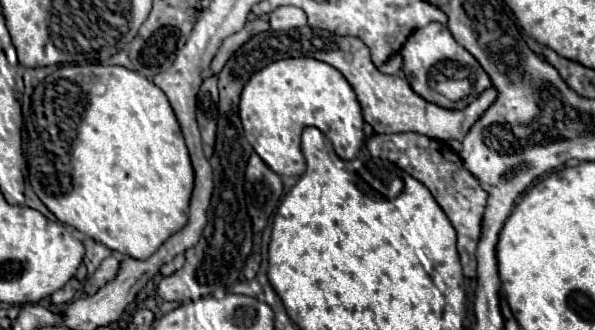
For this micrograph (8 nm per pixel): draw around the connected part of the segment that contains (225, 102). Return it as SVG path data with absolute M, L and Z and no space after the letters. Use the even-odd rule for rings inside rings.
M308 25L300 29L288 29L288 31L264 31L254 35L248 43L244 43L224 65L224 69L218 75L218 91L220 91L220 117L218 117L218 137L216 137L216 147L214 155L210 159L210 165L214 169L214 195L210 203L210 213L208 213L208 225L198 241L196 247L190 247L186 251L186 263L180 271L172 273L170 277L162 277L158 283L158 295L166 301L192 301L200 297L204 291L210 293L210 287L216 287L218 281L218 269L222 263L222 289L230 287L236 283L238 273L244 267L246 257L250 255L252 249L252 225L250 217L246 213L246 201L244 201L244 169L250 153L254 151L252 145L246 141L240 119L238 119L238 99L244 83L256 73L258 69L266 67L272 61L278 59L288 59L288 57L312 57L318 61L324 61L332 67L336 67L346 81L352 85L360 107L364 121L374 127L376 133L420 133L438 141L450 141L458 139L462 141L470 127L484 115L484 111L496 101L498 91L494 87L486 89L478 99L474 99L468 107L460 111L444 109L438 107L420 95L412 91L406 79L386 75L378 71L370 59L370 51L364 41L358 37L344 37L336 35L326 29L312 29ZM202 269L202 283L198 279L198 273Z

